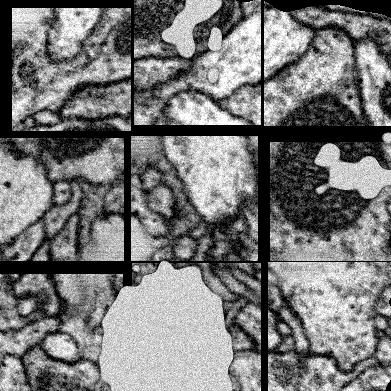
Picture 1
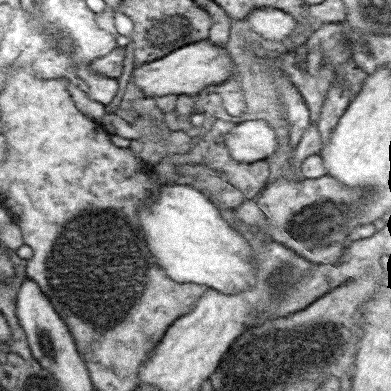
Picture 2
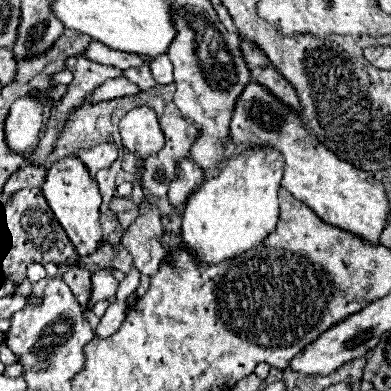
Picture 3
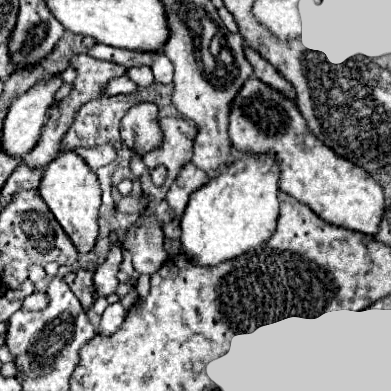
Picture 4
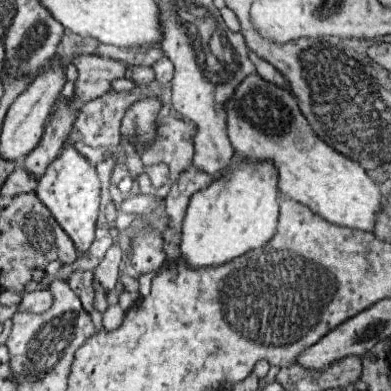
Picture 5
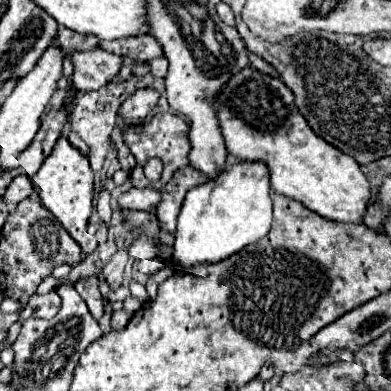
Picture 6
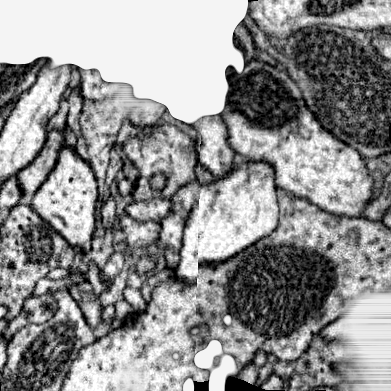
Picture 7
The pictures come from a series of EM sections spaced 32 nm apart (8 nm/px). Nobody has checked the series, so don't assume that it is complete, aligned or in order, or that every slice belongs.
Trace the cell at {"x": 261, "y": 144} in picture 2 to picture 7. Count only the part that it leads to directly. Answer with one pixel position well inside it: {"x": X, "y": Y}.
{"x": 147, "y": 113}

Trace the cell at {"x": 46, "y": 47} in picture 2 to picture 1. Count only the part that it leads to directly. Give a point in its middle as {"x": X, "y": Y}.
{"x": 282, "y": 383}

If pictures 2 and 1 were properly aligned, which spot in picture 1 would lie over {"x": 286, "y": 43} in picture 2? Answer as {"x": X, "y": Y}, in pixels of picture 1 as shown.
{"x": 52, "y": 324}

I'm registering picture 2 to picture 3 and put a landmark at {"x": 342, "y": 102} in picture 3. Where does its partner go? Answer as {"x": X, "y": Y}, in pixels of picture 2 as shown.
{"x": 286, "y": 355}

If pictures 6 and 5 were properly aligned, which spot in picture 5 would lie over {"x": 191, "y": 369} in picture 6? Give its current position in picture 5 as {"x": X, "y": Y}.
{"x": 185, "y": 365}

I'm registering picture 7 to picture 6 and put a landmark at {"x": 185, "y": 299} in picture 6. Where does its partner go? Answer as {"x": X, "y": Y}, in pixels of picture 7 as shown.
{"x": 178, "y": 303}

